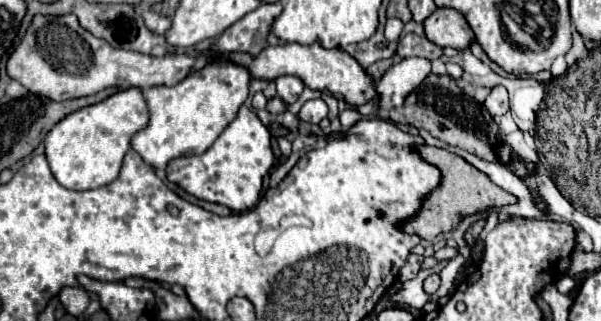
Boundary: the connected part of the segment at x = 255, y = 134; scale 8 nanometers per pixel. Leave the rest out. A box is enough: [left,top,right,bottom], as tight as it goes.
[167,105,275,213]

